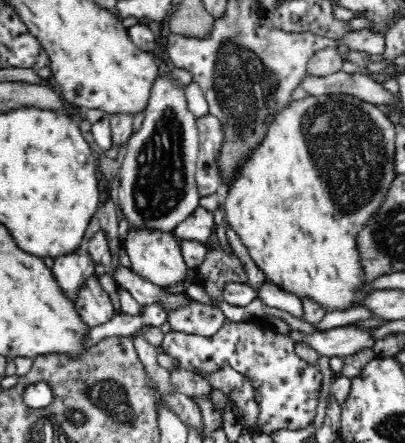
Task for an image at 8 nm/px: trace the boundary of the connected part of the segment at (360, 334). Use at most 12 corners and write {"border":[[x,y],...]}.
{"border":[[348,325],[291,330],[319,356],[342,358],[372,348],[371,330]]}

